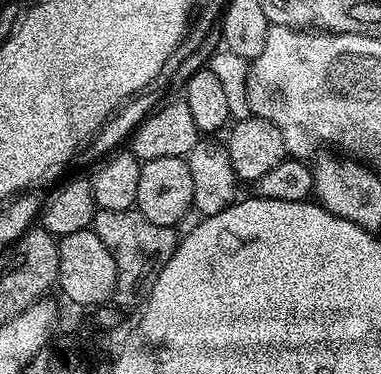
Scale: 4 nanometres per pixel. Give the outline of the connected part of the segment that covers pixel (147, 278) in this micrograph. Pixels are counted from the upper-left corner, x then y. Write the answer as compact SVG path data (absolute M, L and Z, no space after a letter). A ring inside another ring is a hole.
M134 207L125 211L96 208L93 228L101 243L109 247L109 255L113 255L113 263L117 267L114 304L119 307L135 304L138 306L150 293L165 263L169 263L176 245L181 240L180 234L175 234L176 230L172 226L145 219L145 215L141 215Z

